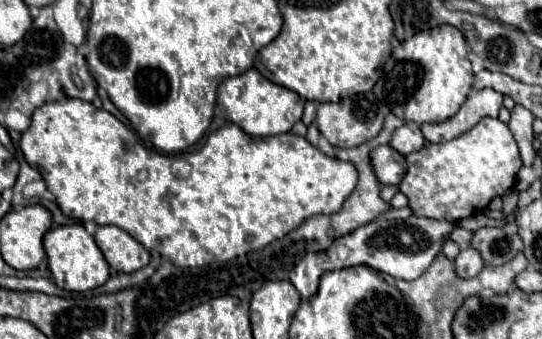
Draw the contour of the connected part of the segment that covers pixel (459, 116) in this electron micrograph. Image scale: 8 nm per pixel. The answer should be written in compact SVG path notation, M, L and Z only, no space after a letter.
M473 89L453 117L441 123L423 123L421 133L429 143L447 143L467 133L483 117L497 117L501 105L503 105L501 93L495 93L493 89L481 89L481 91Z

